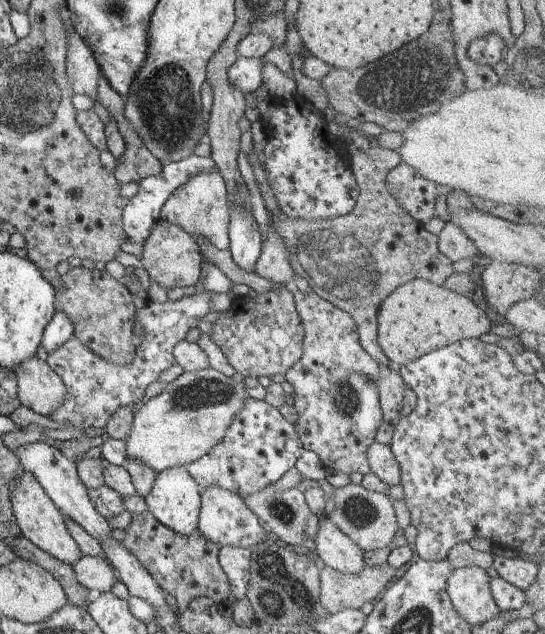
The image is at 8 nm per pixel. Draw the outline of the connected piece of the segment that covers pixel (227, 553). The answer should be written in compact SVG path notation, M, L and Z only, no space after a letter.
M222 546L219 560L229 577L231 595L228 602L234 603L246 596L251 576L251 559L253 549L251 546Z

